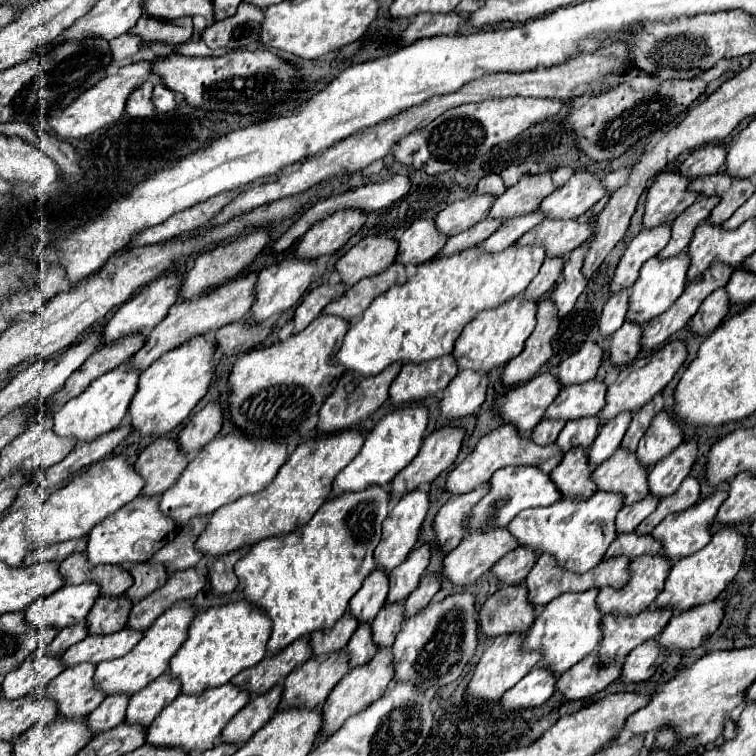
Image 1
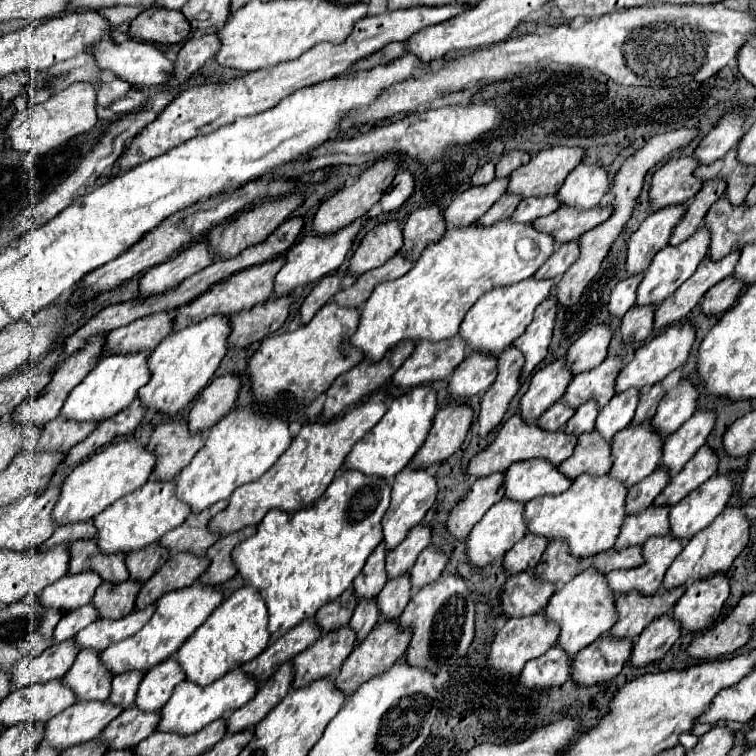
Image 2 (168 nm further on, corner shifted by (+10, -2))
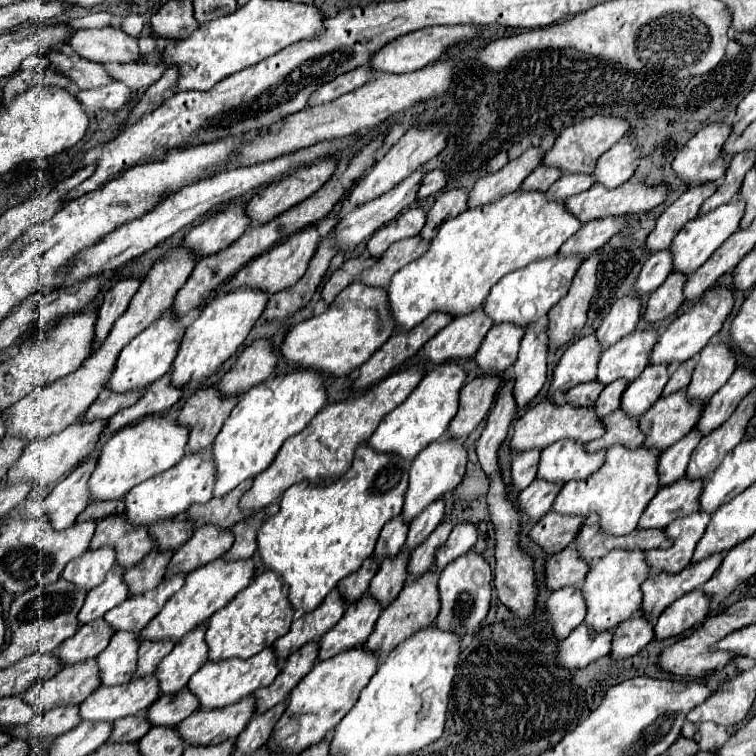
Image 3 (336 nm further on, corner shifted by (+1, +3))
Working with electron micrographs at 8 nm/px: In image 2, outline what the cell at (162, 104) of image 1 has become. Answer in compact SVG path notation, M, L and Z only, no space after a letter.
M131 88L125 98L113 102L111 110L117 112L117 114L127 114L127 112L135 112L135 110L143 108L143 104L145 104L145 94L141 92L141 88L139 90L137 88Z

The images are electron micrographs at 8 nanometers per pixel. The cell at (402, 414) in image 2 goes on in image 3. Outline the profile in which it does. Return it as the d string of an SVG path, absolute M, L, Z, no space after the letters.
M456 363L436 365L420 381L420 385L408 395L408 399L382 419L382 423L378 425L378 429L374 431L368 443L376 451L398 453L406 461L412 461L428 443L440 439L446 433L450 421L454 419L458 411L458 397L460 397L460 389L464 387L466 377L468 373Z

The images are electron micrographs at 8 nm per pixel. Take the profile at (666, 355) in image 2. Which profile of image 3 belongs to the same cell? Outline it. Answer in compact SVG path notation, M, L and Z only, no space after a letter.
M716 287L716 289L710 289L706 293L706 297L698 299L690 311L682 313L678 319L672 321L672 325L662 333L660 341L656 343L652 355L650 355L650 363L682 363L686 359L692 359L696 353L700 353L708 341L712 339L712 335L716 335L726 317L732 313L732 307L734 307L734 295L730 291L730 287Z

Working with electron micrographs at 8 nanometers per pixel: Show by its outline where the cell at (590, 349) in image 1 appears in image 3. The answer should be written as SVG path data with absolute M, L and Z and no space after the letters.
M626 295L622 299L618 299L596 331L596 337L600 339L602 347L608 349L618 339L632 333L640 321L640 315L642 315L642 299L640 297Z

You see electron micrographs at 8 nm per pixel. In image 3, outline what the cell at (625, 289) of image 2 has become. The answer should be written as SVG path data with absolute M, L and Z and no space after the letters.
M670 249L652 253L640 271L640 277L636 281L636 293L646 295L656 291L672 271L674 271L674 263L670 259Z

